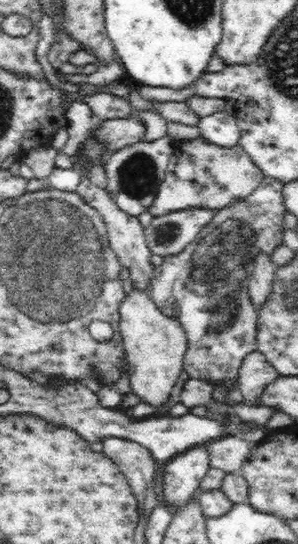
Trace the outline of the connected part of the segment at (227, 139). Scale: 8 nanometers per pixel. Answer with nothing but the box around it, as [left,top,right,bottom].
[199,111,241,147]

